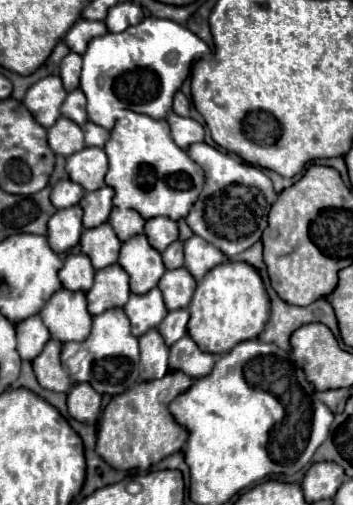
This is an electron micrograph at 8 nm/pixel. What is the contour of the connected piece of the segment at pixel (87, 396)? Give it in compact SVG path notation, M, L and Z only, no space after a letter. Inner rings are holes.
M76 383L68 393L68 413L76 421L96 425L100 419L102 395L98 395L90 383Z

